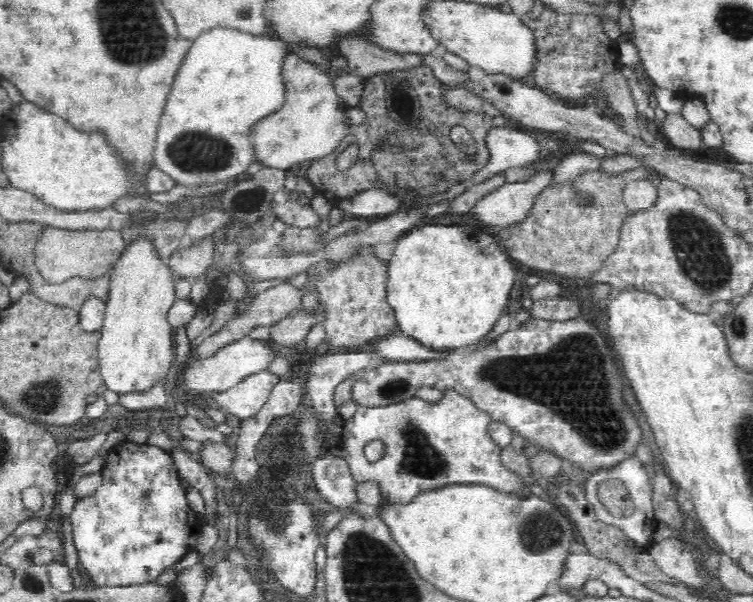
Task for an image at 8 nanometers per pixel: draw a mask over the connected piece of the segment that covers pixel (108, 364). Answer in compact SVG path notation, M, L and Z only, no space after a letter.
M144 210L130 214L127 228L132 229L133 234L132 238L128 238L128 242L125 242L119 259L108 274L108 296L105 299L105 314L98 346L98 362L103 383L109 390L118 393L149 390L175 363L172 348L174 330L168 325L167 315L177 301L174 295L176 276L166 259L159 255L155 242L144 233L148 224L155 218L155 214Z

